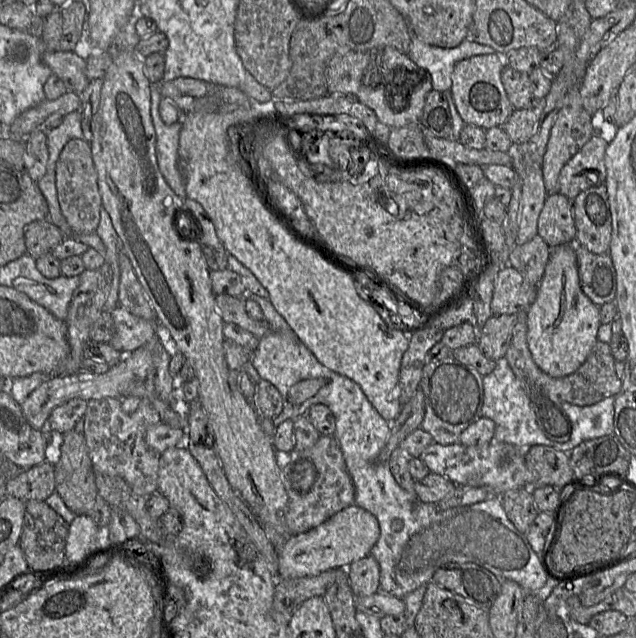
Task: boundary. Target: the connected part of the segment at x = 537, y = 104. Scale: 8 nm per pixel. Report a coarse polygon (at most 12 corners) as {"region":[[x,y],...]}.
{"region":[[533,99],[501,125],[514,145],[532,137],[545,105]]}

